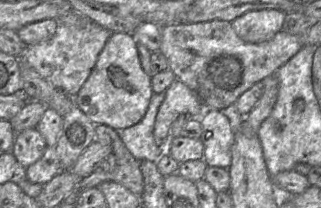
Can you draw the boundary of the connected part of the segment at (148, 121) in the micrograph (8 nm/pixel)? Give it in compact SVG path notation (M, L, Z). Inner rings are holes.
M165 92L153 93L143 118L129 128L116 130L130 154L139 162L156 162L164 152L164 149L156 144L153 135L156 115L164 96Z

